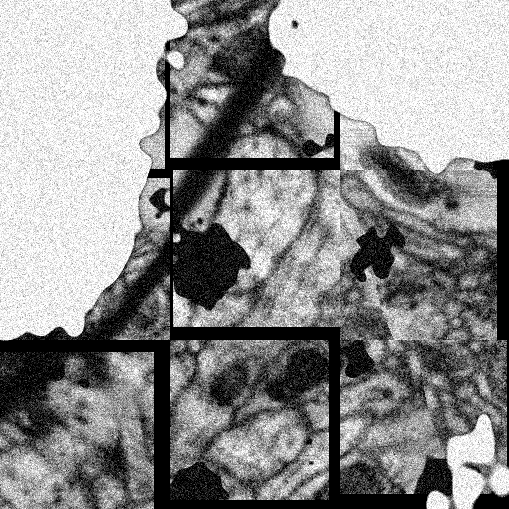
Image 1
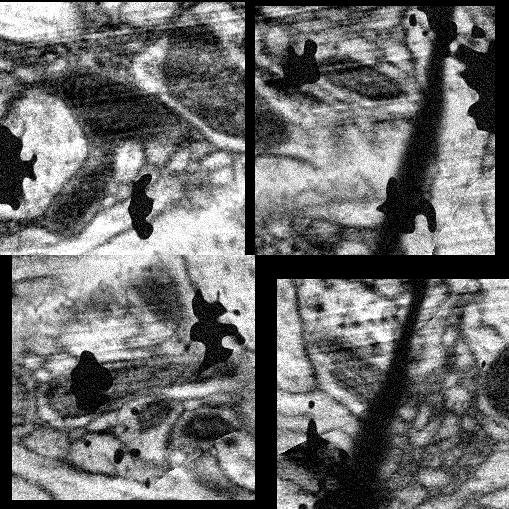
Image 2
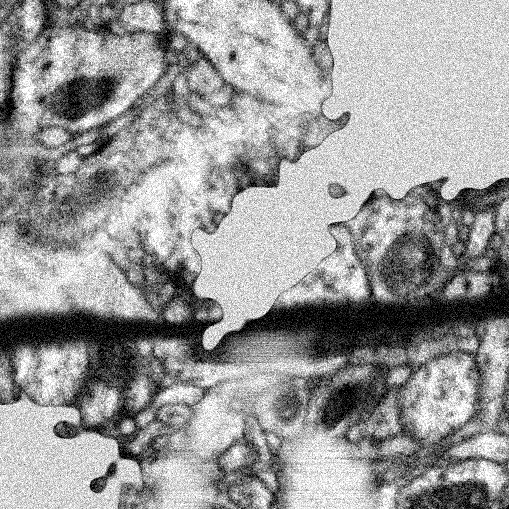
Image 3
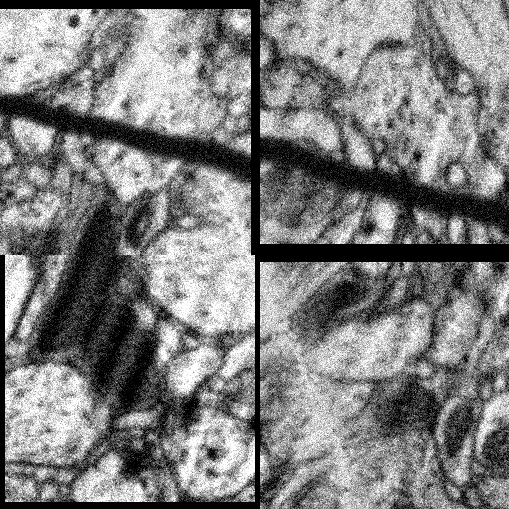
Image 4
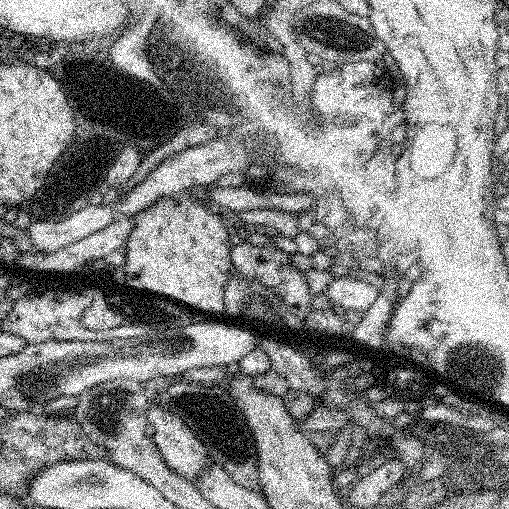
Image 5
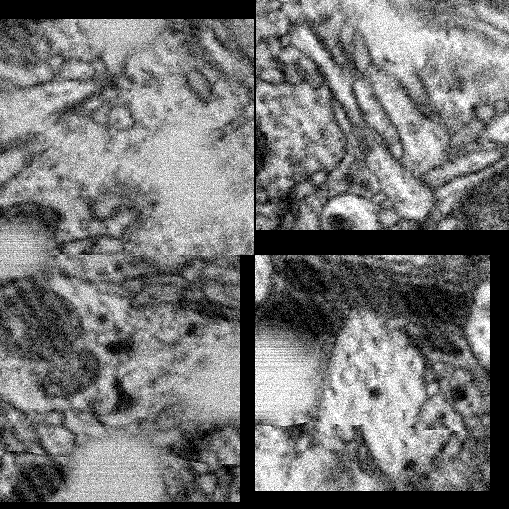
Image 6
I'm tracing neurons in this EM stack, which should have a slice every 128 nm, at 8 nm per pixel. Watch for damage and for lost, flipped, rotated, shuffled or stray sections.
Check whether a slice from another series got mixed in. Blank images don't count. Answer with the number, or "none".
none

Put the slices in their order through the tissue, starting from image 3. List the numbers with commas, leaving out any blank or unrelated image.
3, 1, 2, 5, 4, 6

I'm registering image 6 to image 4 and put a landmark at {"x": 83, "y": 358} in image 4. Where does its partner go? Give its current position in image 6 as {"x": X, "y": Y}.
{"x": 283, "y": 303}

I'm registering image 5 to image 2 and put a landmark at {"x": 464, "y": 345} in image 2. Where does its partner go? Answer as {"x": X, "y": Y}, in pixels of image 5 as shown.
{"x": 405, "y": 346}

